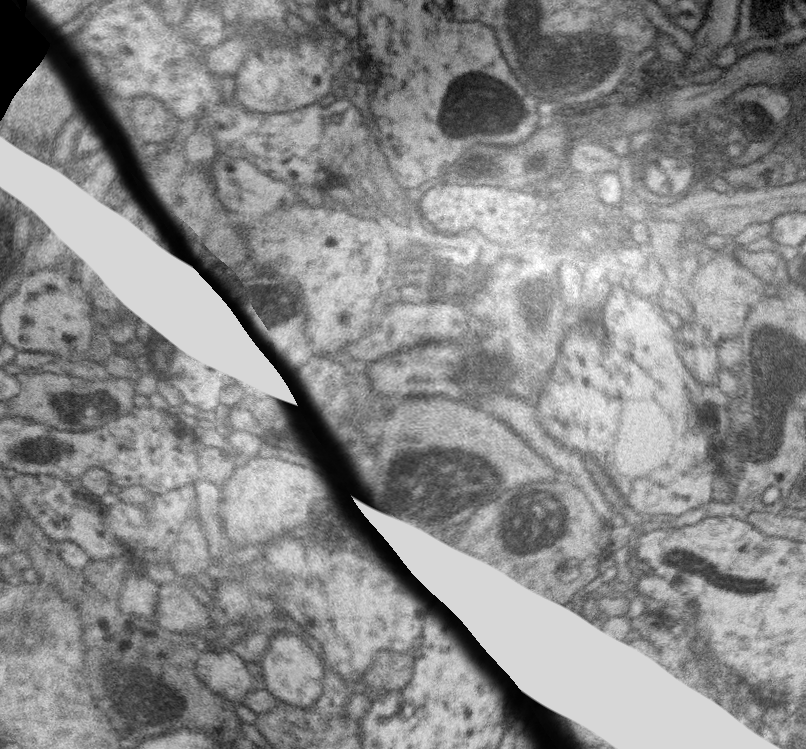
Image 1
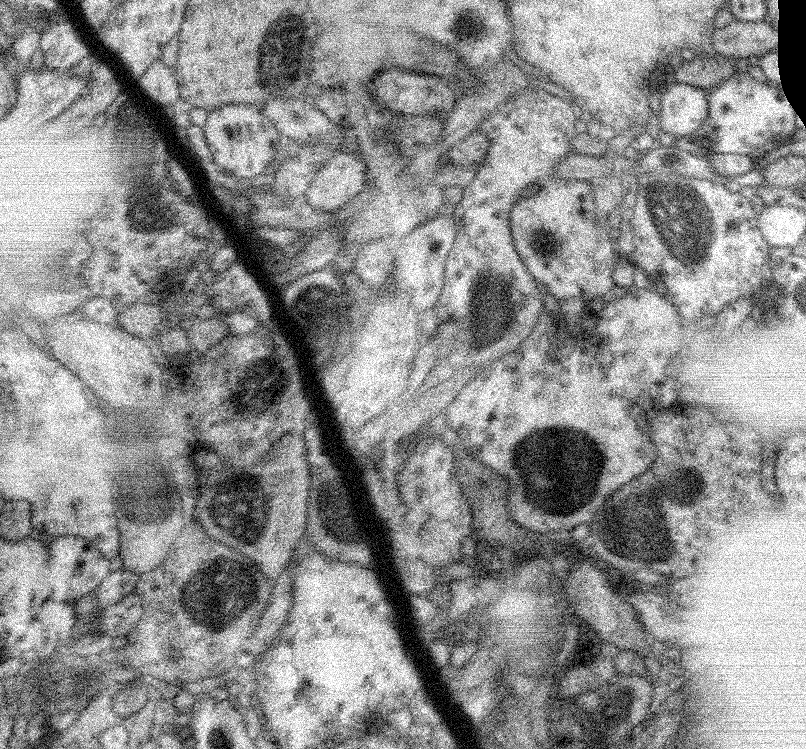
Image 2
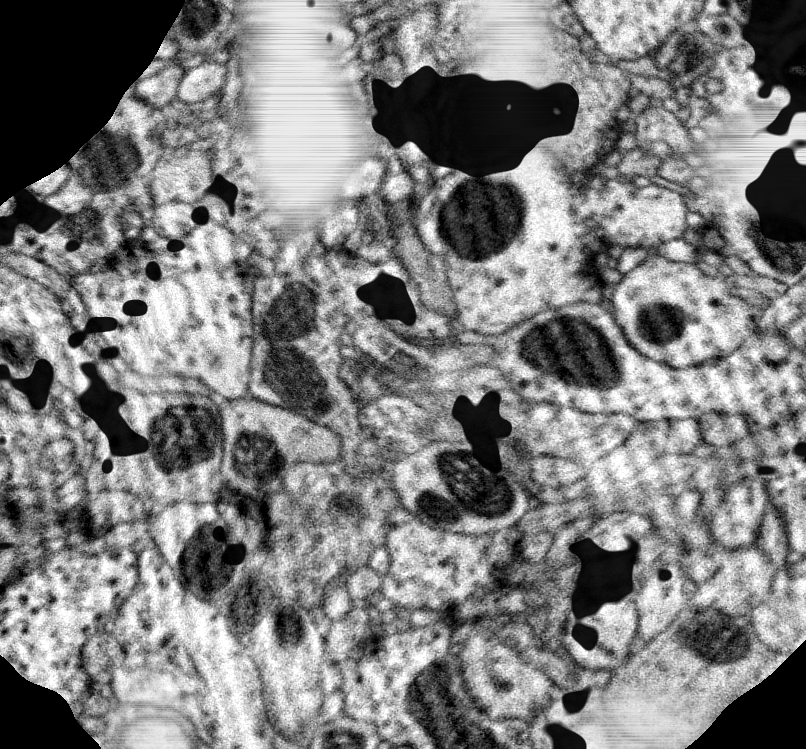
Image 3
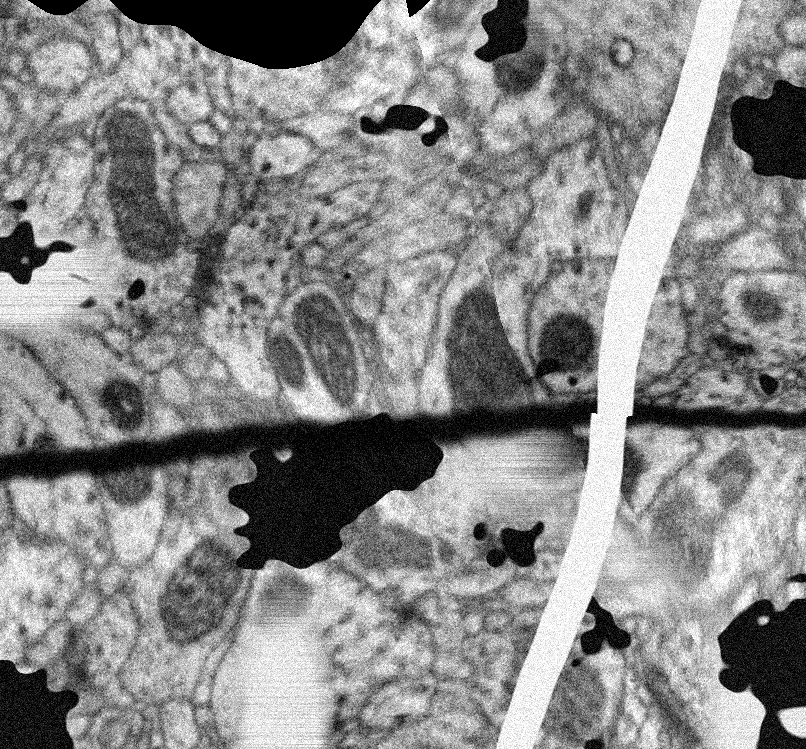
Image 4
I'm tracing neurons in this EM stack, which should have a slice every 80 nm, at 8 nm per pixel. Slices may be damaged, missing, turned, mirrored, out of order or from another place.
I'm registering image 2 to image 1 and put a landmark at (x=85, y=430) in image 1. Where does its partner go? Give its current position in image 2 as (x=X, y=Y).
(x=157, y=177)

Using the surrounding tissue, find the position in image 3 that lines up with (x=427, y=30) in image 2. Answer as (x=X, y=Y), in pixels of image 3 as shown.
(x=802, y=526)

